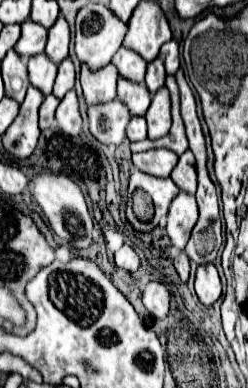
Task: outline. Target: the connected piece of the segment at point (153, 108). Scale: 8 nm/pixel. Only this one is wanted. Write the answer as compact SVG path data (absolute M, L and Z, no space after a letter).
M162 87L160 91L154 93L152 105L150 105L148 113L146 113L146 121L148 121L148 137L150 139L164 137L170 131L170 125L172 125L170 91L166 87Z

